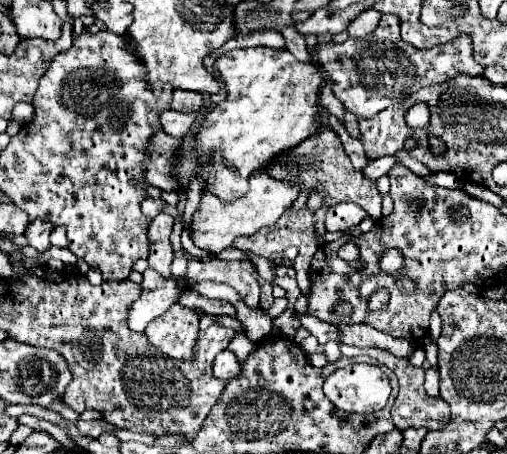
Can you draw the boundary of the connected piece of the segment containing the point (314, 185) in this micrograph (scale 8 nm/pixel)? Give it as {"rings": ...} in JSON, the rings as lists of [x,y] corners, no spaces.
{"rings":[[[325,126],[321,134],[305,138],[305,142],[299,142],[295,148],[289,148],[275,156],[267,166],[265,172],[269,172],[271,178],[283,180],[289,184],[297,184],[301,192],[317,192],[325,194],[323,206],[331,208],[341,202],[355,202],[359,204],[373,220],[381,218],[381,194],[377,190],[377,182],[363,176],[363,172],[355,170],[353,164],[349,164],[349,158],[345,156],[345,150],[341,146],[339,136]]]}

